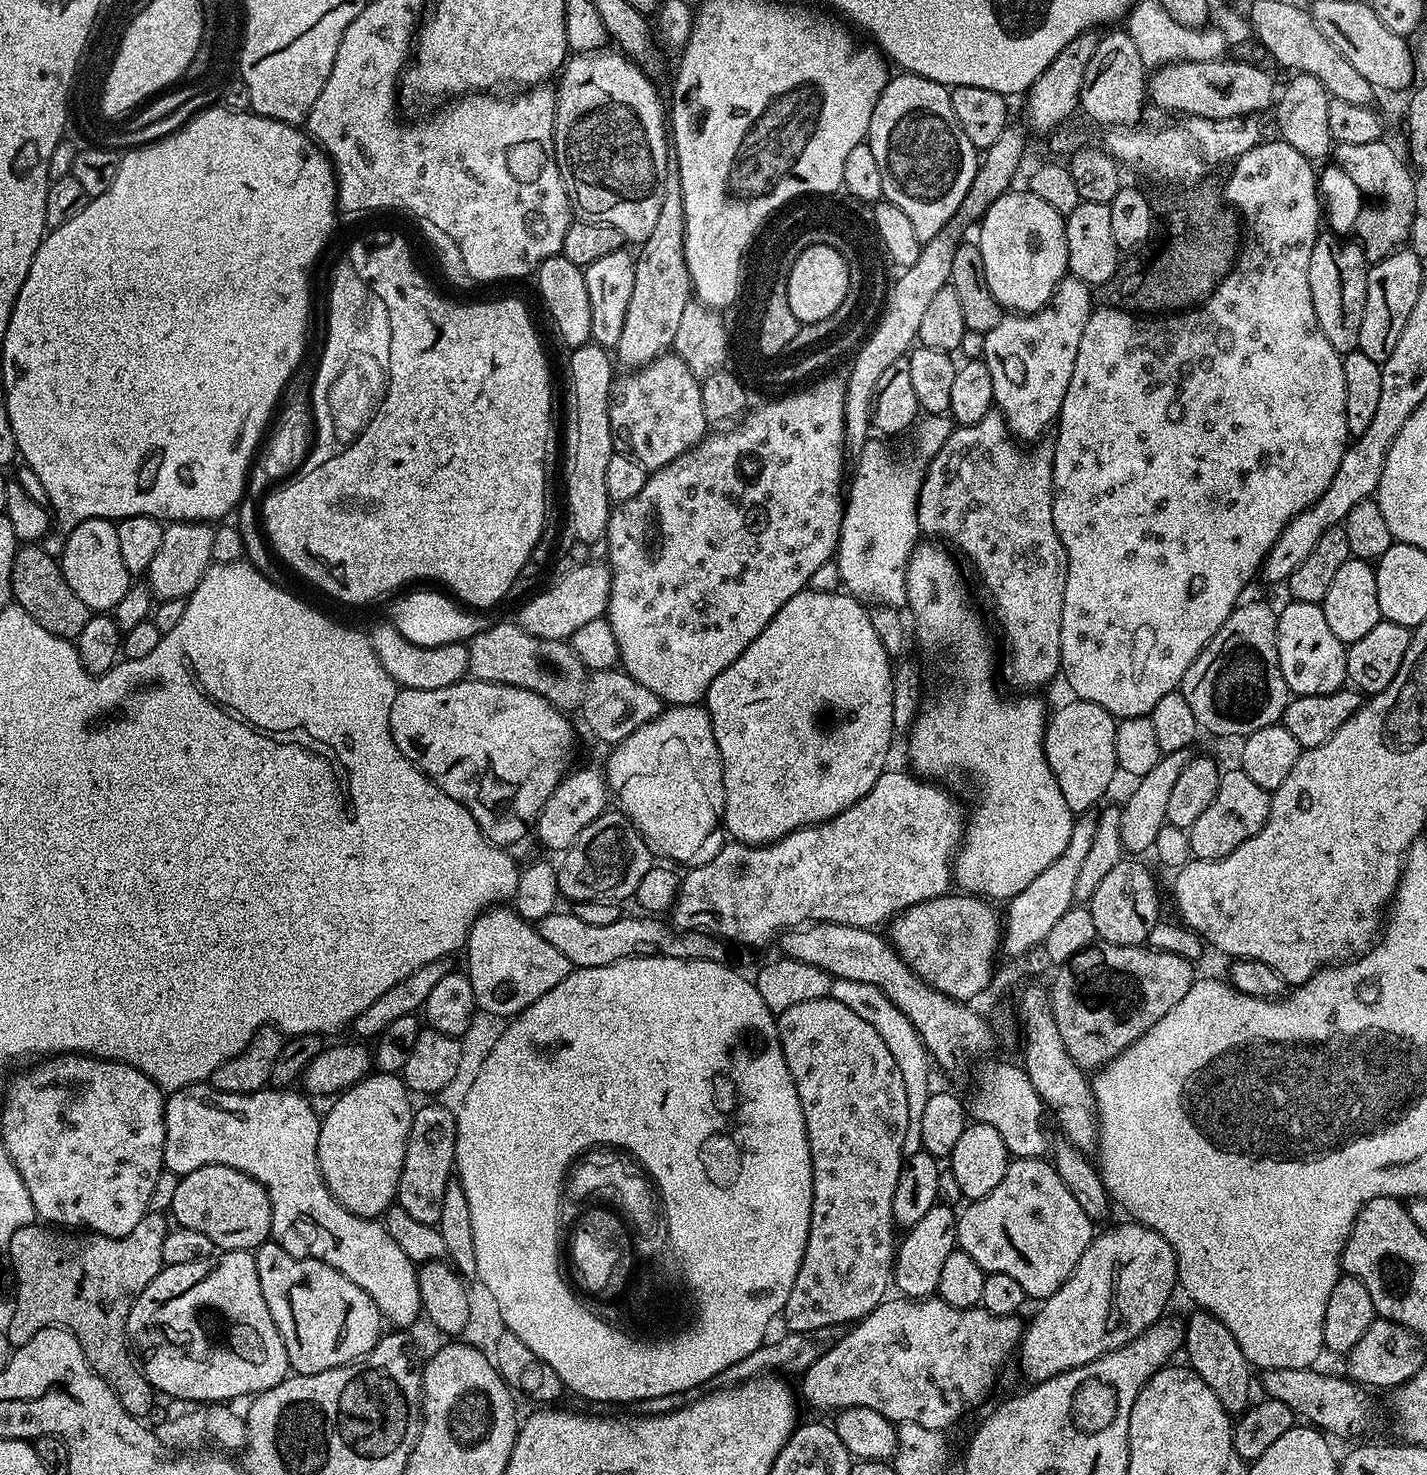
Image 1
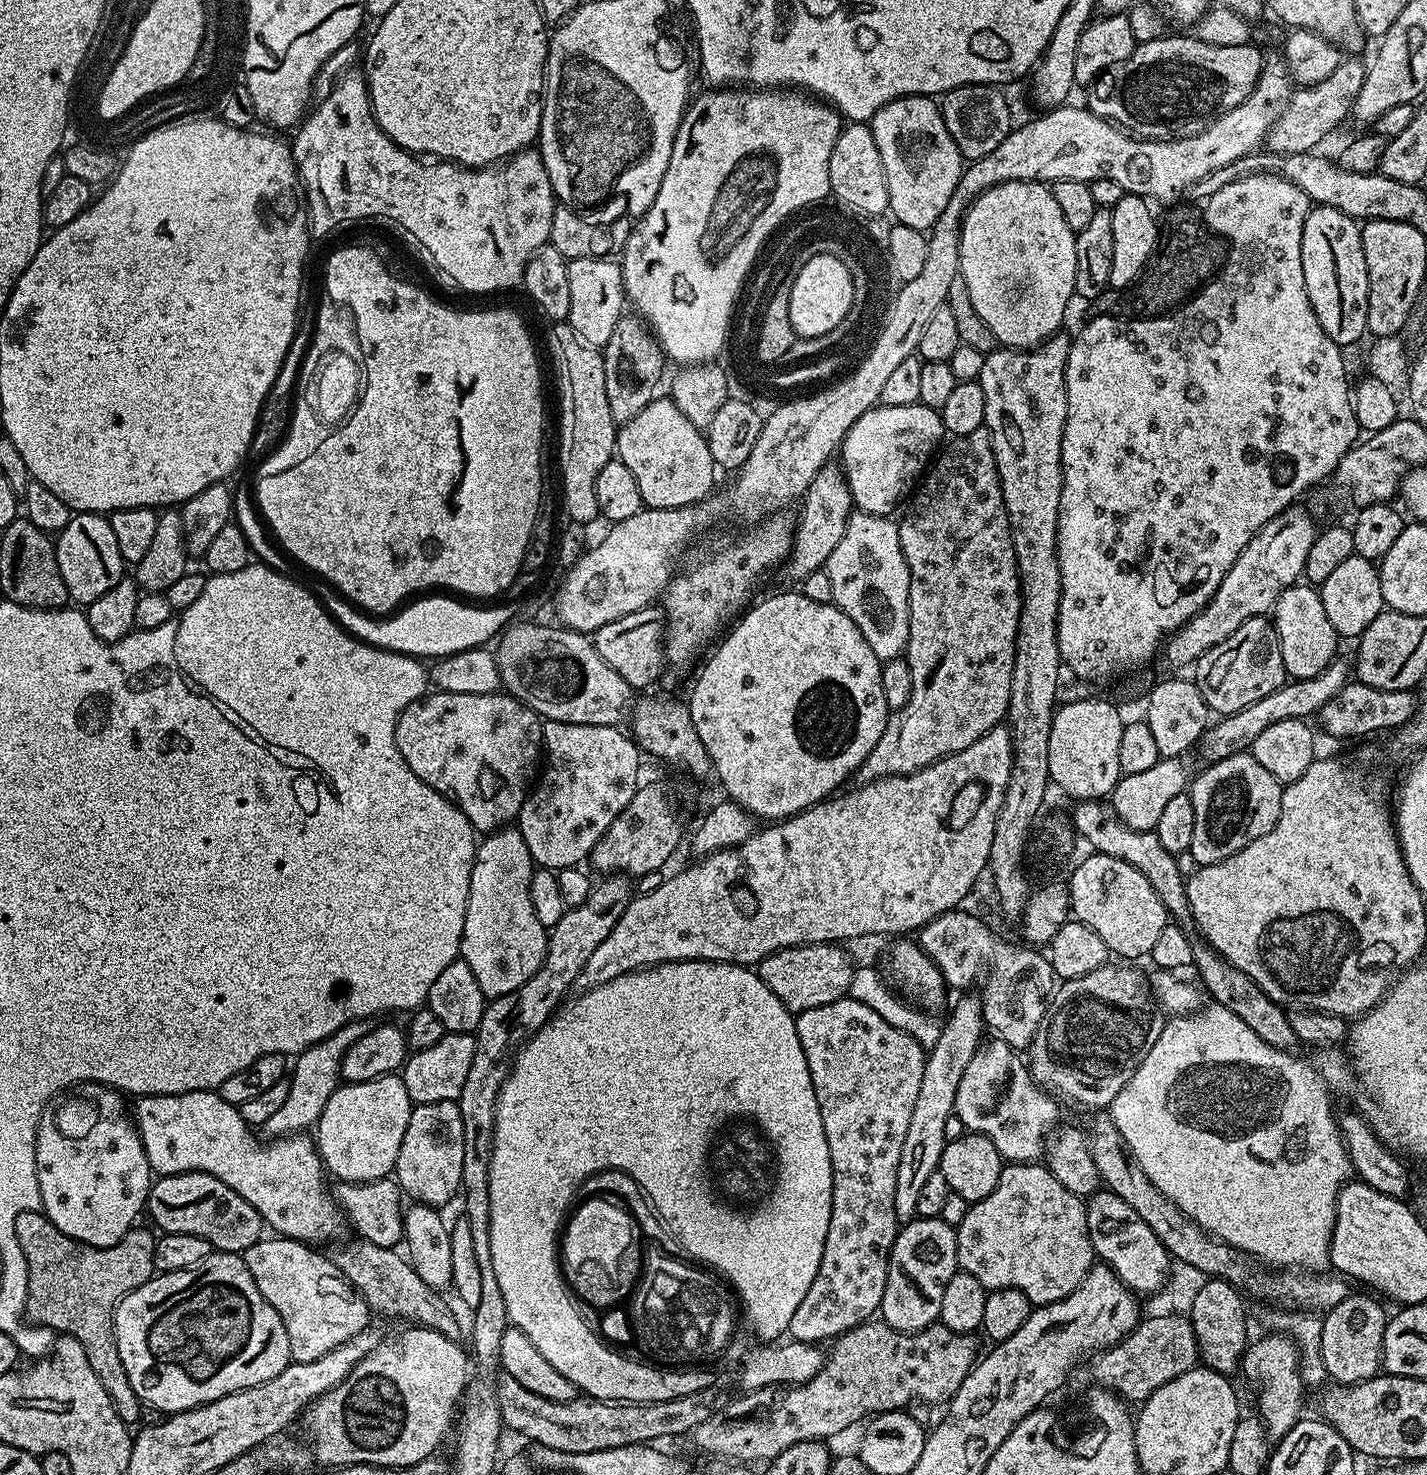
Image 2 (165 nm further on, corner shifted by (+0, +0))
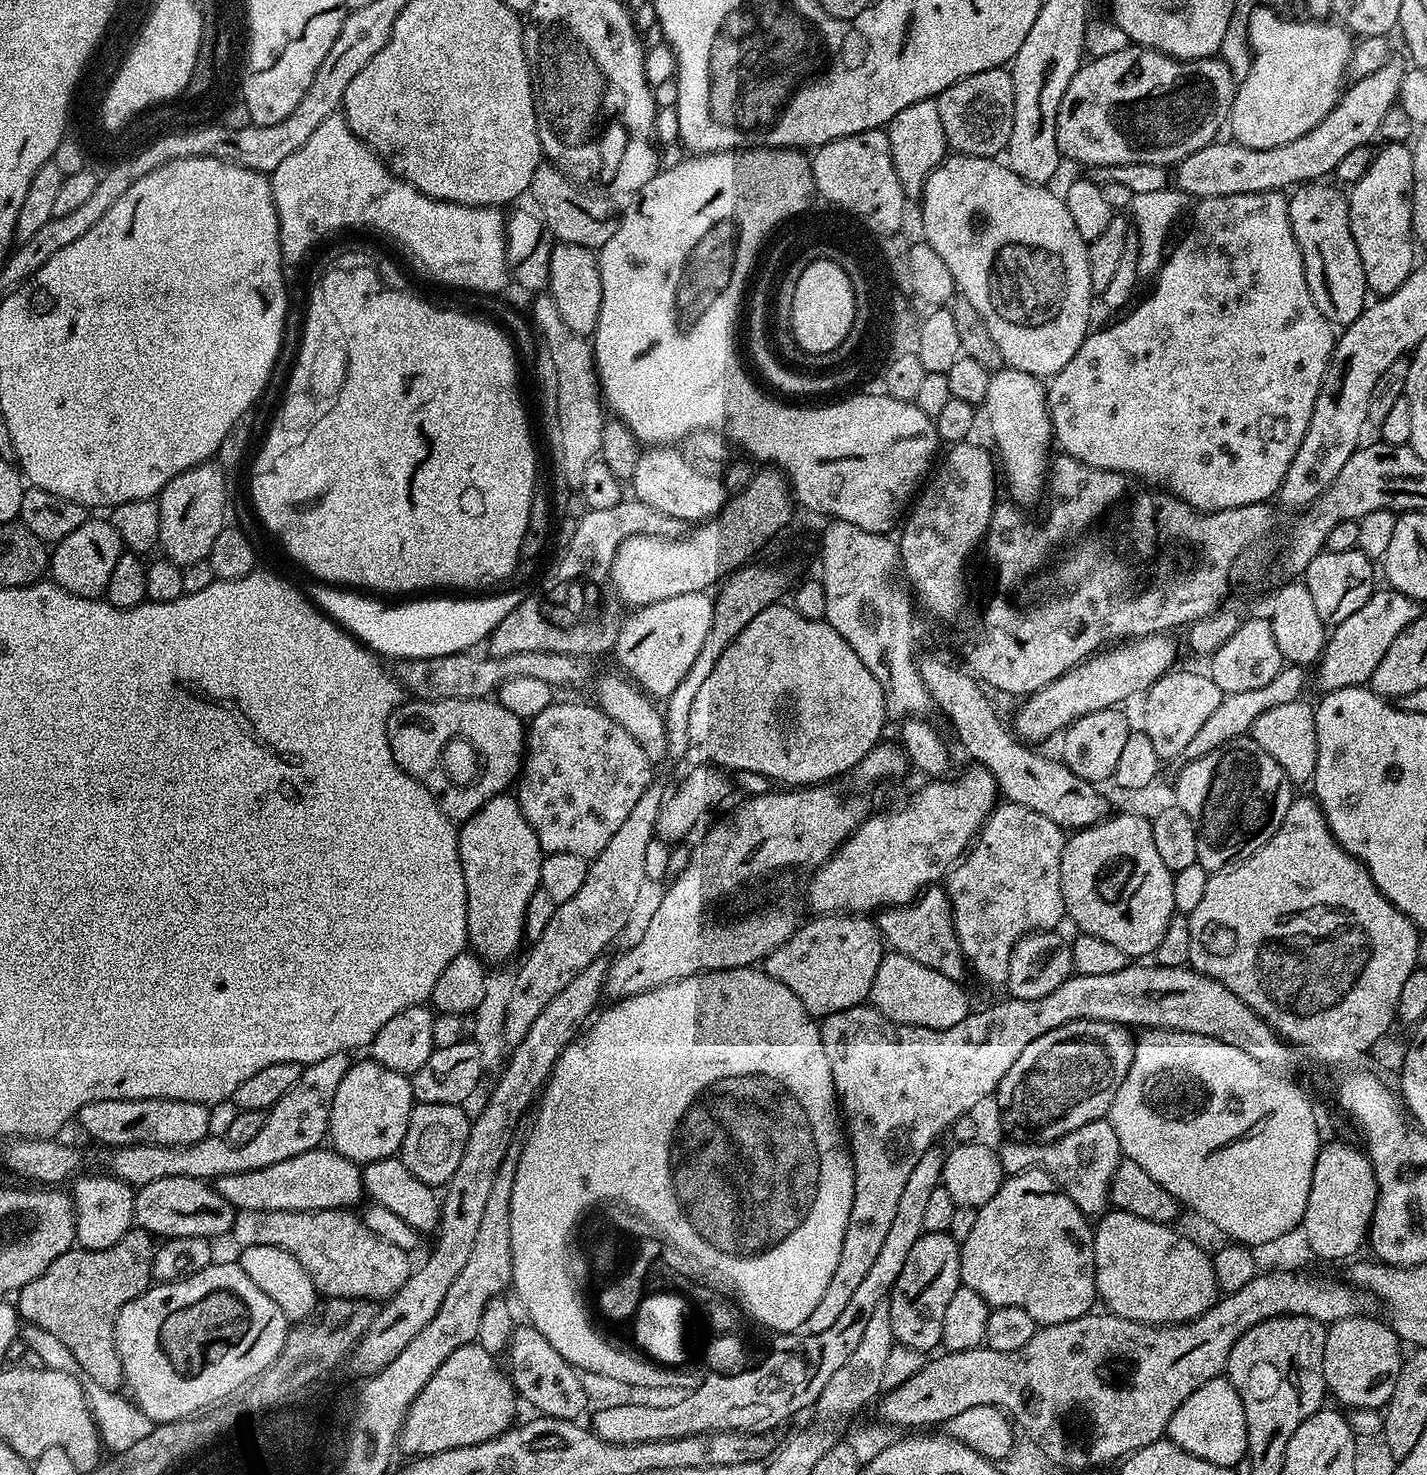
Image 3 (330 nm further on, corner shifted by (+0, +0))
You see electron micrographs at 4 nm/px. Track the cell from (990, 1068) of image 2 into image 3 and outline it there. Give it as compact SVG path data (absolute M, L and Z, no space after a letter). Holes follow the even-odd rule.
M1105 1118L1090 1122L1058 1138L1053 1144L1007 1143L998 1148L1000 1165L1005 1173L1028 1172L1032 1168L1047 1172L1075 1202L1078 1210L1082 1210L1089 1218L1099 1217L1109 1207L1112 1179L1122 1159L1118 1134L1114 1134L1111 1120Z

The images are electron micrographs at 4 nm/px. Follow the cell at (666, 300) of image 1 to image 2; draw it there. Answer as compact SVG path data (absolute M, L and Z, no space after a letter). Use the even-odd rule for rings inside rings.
M621 315L620 321L614 326L614 334L610 334L610 342L606 342L602 350L606 374L606 399L610 402L610 414L617 426L628 424L630 418L634 418L634 414L642 414L645 406L657 395L656 383L659 382L660 375L664 372L664 364L666 365L664 349L661 348L656 337L635 315L632 315L633 317L628 315Z

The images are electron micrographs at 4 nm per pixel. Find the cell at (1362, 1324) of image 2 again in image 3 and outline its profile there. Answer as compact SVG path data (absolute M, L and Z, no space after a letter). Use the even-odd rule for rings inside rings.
M1371 1315L1355 1316L1334 1322L1326 1328L1324 1383L1327 1391L1348 1404L1349 1409L1383 1409L1394 1394L1395 1383L1398 1382L1402 1341L1383 1319L1372 1319L1376 1318Z

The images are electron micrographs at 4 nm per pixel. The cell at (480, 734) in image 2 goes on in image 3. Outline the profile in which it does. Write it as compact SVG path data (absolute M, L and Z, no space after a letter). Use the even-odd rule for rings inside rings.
M492 698L483 700L409 699L388 719L388 741L396 765L420 781L453 822L468 820L490 798L507 793L519 777L526 747L526 724Z

